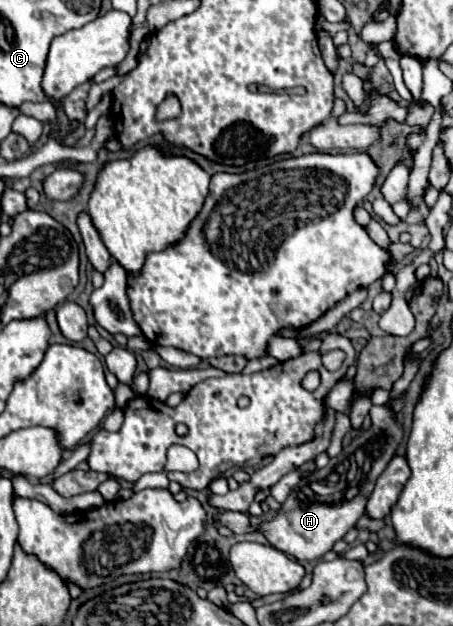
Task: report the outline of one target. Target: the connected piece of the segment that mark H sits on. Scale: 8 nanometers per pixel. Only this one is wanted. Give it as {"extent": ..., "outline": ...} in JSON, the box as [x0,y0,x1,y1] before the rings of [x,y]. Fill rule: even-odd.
{"extent":[215,406,403,562],"outline":[[[373,406],[369,410],[369,416],[371,426],[363,430],[347,448],[343,448],[339,456],[331,458],[325,468],[301,480],[271,520],[261,520],[259,524],[251,524],[247,520],[245,528],[245,514],[231,510],[217,514],[215,520],[231,528],[235,534],[261,532],[271,546],[293,556],[299,562],[321,560],[323,554],[327,554],[333,548],[333,544],[341,540],[349,532],[349,528],[353,528],[357,520],[365,514],[365,504],[375,488],[375,480],[395,456],[397,446],[403,438],[401,424],[397,422],[395,414],[385,406]],[[315,482],[325,482],[329,488],[315,488]]]}

